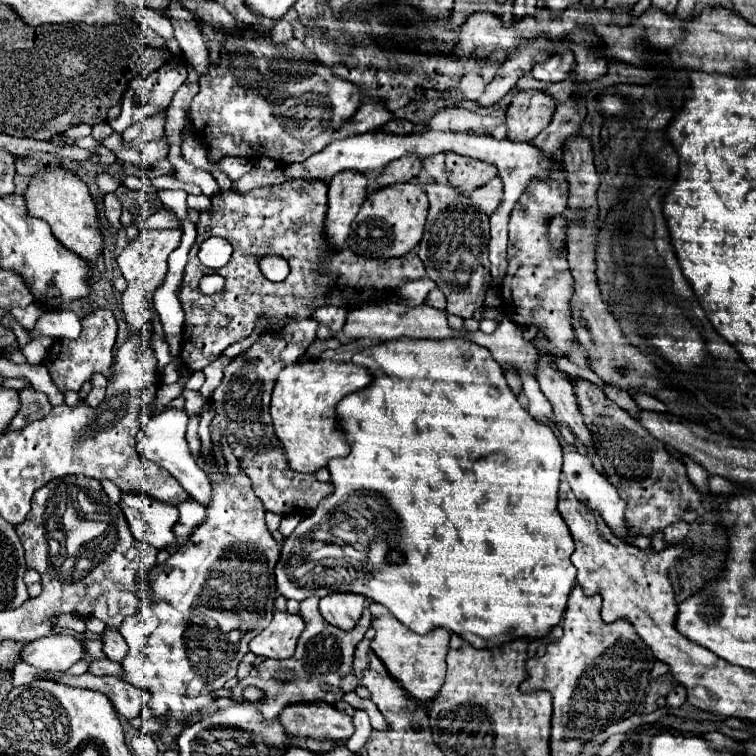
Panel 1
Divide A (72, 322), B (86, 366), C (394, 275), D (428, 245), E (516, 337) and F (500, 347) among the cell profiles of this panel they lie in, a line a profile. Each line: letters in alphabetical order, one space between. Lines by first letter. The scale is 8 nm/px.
A
B
C
D
E F

